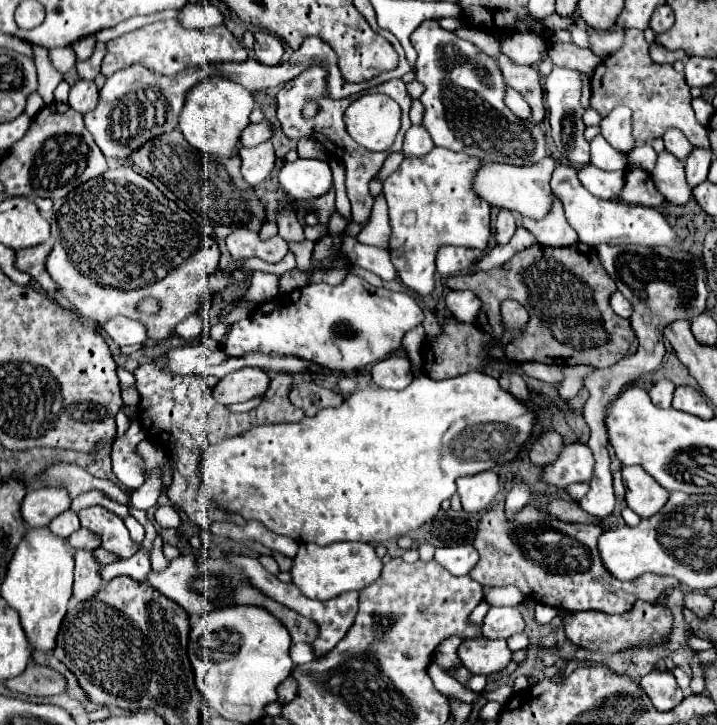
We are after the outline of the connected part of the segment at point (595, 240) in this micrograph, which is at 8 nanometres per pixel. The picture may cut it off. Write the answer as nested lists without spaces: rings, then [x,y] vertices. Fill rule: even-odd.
[[[558,165],[552,173],[550,186],[560,197],[564,211],[566,211],[566,219],[576,229],[578,239],[582,243],[588,243],[590,247],[598,247],[600,243],[606,243],[606,245],[630,245],[632,243],[632,245],[642,245],[642,247],[682,247],[676,231],[668,225],[668,221],[664,219],[664,215],[660,211],[642,207],[642,205],[628,205],[622,201],[602,201],[602,199],[594,197],[592,193],[588,193],[588,189],[584,189],[584,185],[576,177],[576,169],[572,165]]]

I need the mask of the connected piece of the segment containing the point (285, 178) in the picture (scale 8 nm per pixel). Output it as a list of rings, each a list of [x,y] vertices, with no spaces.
[[[318,159],[284,163],[278,179],[292,199],[314,199],[332,187],[332,171],[326,161]]]

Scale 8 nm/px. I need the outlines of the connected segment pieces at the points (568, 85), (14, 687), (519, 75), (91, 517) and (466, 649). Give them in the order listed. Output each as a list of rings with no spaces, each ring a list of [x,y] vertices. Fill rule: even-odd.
[[[552,67],[552,73],[544,81],[546,89],[546,103],[548,103],[548,121],[550,121],[550,133],[554,139],[556,149],[572,163],[572,165],[584,165],[590,163],[590,143],[584,139],[584,107],[580,103],[582,97],[582,73],[576,69],[566,69],[566,67]]]
[[[30,665],[24,669],[22,675],[12,677],[4,681],[4,685],[10,691],[34,695],[34,697],[46,697],[46,695],[60,695],[66,689],[66,681],[60,673],[42,667],[42,665]]]
[[[500,55],[500,71],[504,75],[506,85],[514,87],[524,97],[524,101],[530,105],[532,121],[540,123],[546,115],[540,73],[534,67],[522,67],[522,65],[512,63],[506,55]]]
[[[102,507],[82,509],[78,511],[78,519],[82,527],[86,527],[88,531],[96,533],[102,539],[100,547],[112,551],[118,559],[130,559],[138,551],[138,545],[130,539],[124,521],[110,513],[108,509]]]
[[[464,639],[458,647],[458,657],[472,673],[490,675],[504,669],[512,661],[512,651],[502,639]]]

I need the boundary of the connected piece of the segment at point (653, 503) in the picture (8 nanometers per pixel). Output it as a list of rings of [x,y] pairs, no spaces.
[[[622,467],[622,479],[626,487],[626,503],[642,519],[656,515],[668,501],[668,491],[644,471],[644,467]]]

